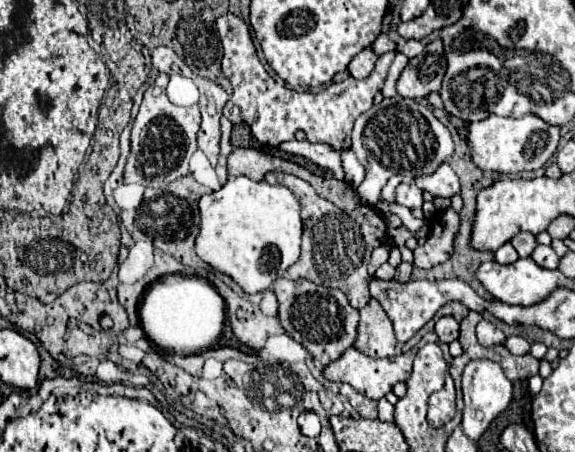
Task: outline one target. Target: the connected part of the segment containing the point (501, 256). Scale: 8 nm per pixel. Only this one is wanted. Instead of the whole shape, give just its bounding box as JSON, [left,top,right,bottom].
[496,242,520,266]

